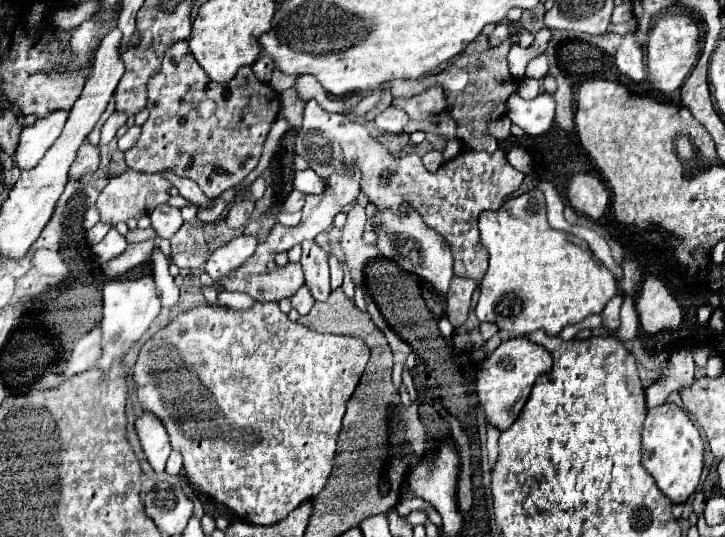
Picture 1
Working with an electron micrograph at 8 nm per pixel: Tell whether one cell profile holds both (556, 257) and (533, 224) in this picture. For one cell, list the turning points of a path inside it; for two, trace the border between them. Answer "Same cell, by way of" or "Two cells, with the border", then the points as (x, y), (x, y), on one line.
Same cell, by way of (535, 245)

